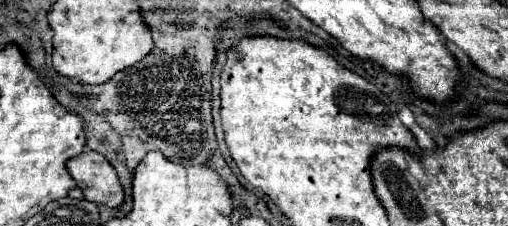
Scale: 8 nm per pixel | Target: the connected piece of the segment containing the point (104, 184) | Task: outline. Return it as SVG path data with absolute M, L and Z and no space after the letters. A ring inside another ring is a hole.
M83 151L71 157L67 161L67 171L87 201L109 207L119 207L123 203L123 189L117 173L101 153Z

